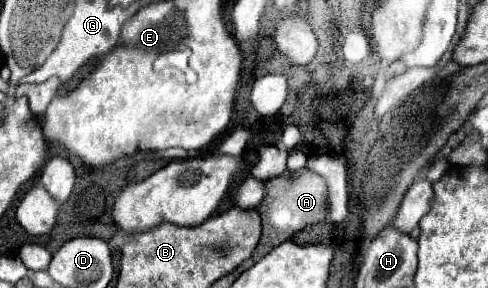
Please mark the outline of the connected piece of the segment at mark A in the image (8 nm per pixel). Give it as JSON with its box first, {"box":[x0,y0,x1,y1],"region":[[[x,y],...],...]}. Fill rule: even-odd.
{"box":[242,168,328,270],"region":[[[302,168],[298,172],[286,172],[266,182],[266,202],[258,206],[258,212],[262,214],[262,238],[258,248],[254,250],[254,256],[242,264],[242,270],[250,268],[256,260],[260,260],[278,244],[290,240],[292,234],[304,230],[310,224],[324,222],[328,216],[328,184],[322,176],[310,172],[308,168]]]}

